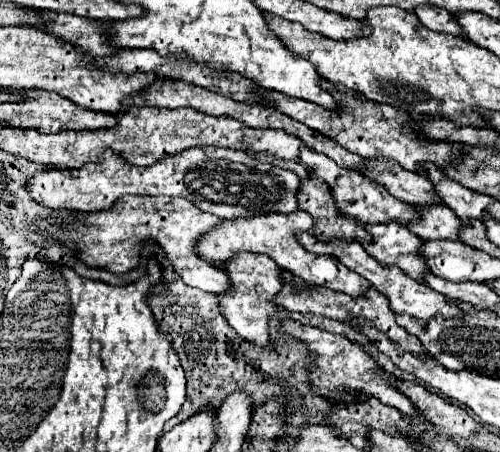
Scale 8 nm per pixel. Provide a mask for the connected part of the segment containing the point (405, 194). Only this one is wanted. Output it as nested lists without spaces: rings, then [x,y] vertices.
[[[367,161],[365,177],[371,181],[381,183],[395,199],[417,205],[429,207],[435,203],[443,203],[433,187],[433,183],[421,173],[409,173],[399,165],[385,165],[385,161]]]

